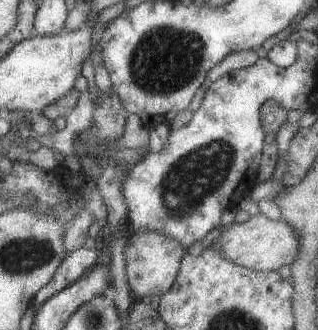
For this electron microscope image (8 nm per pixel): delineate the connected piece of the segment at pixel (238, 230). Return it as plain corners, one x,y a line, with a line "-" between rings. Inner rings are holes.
262,213
243,223
235,220
226,225
214,242
228,260
255,271
280,271
283,266
297,261
299,253
299,240
293,226
283,219
277,221

